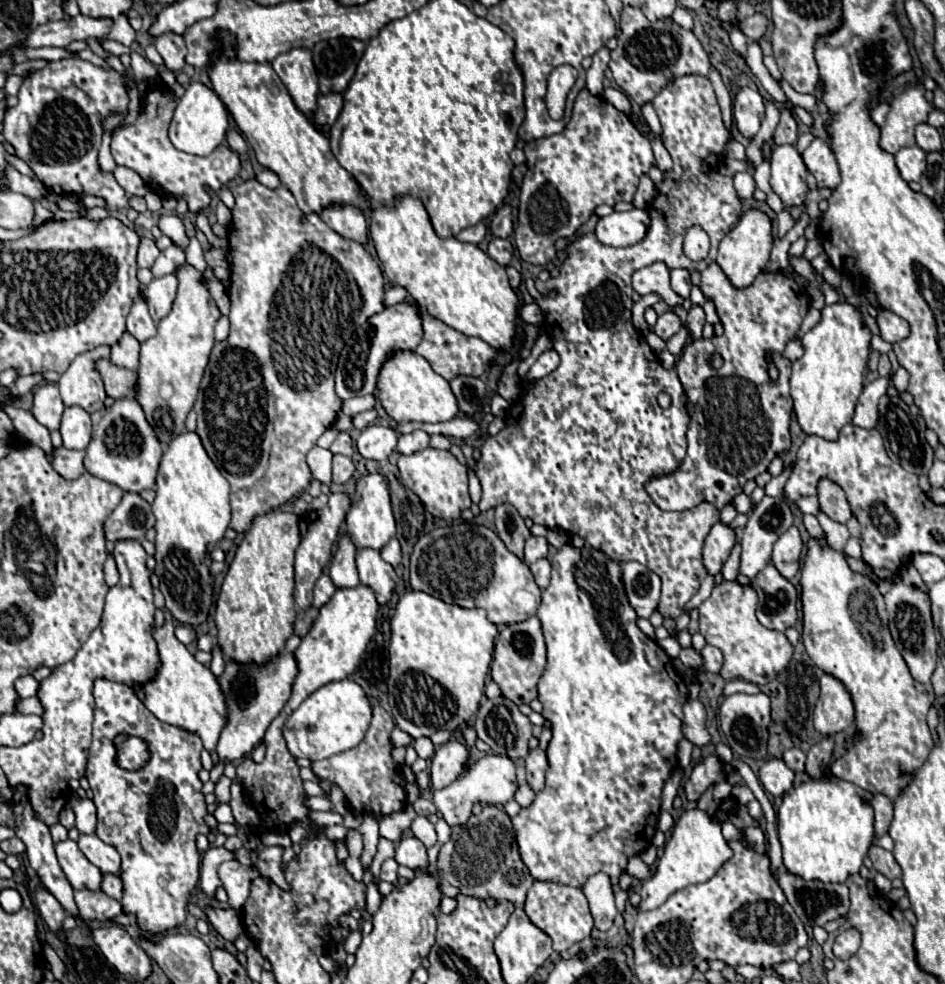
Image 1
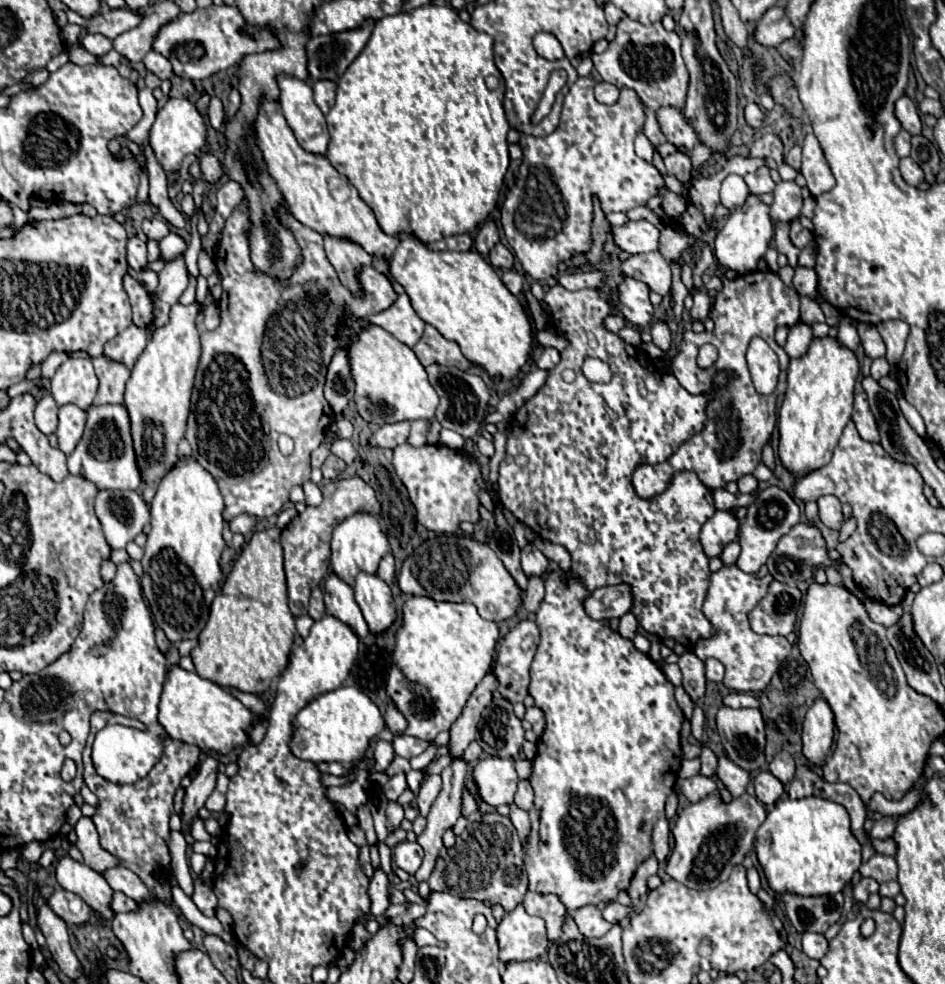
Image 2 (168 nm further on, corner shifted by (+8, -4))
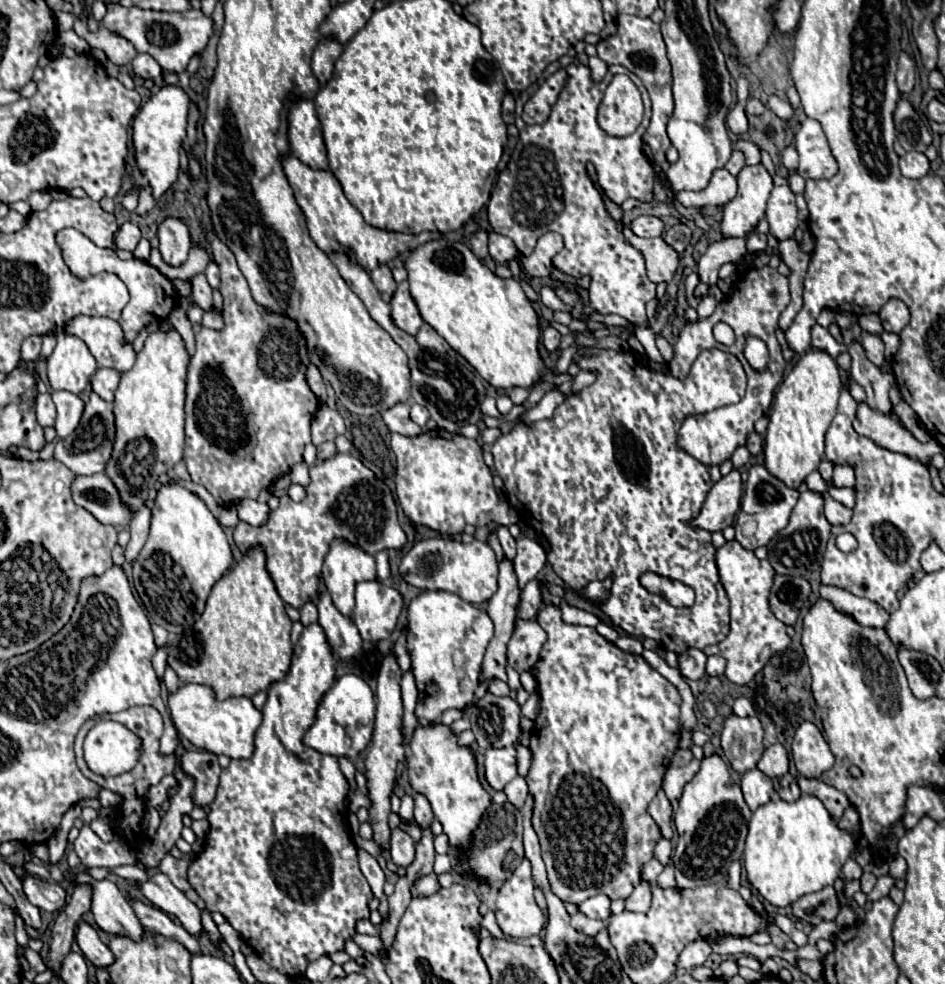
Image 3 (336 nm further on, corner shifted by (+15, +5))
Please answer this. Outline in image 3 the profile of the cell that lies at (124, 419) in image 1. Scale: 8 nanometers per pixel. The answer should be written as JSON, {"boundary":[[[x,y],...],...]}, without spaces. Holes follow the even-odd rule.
{"boundary":[[[95,392],[89,394],[89,402],[85,404],[85,412],[81,418],[81,424],[77,428],[77,432],[69,434],[67,438],[59,440],[55,444],[55,458],[65,464],[73,474],[85,474],[91,476],[95,472],[103,472],[105,464],[111,456],[111,448],[113,448],[113,440],[115,440],[115,418],[113,418],[113,404],[101,400]]]}

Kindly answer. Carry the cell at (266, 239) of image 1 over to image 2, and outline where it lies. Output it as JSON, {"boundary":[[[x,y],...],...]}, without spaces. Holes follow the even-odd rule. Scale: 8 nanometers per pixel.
{"boundary":[[[242,199],[242,203],[232,211],[232,215],[228,217],[224,229],[222,229],[222,239],[220,239],[220,247],[216,251],[216,269],[220,273],[220,283],[222,283],[222,299],[218,301],[218,307],[220,307],[220,325],[218,329],[214,331],[202,331],[200,339],[202,339],[202,357],[200,357],[200,365],[198,365],[198,373],[196,373],[196,383],[194,383],[194,391],[192,391],[192,407],[190,407],[190,417],[188,417],[188,429],[186,429],[186,439],[192,447],[192,457],[208,471],[212,473],[212,477],[216,479],[220,491],[222,491],[222,497],[224,497],[224,521],[232,521],[234,517],[246,513],[246,515],[254,515],[258,519],[266,519],[266,517],[272,517],[272,515],[278,515],[282,511],[282,507],[290,501],[288,495],[290,495],[290,489],[294,485],[302,485],[310,479],[310,451],[314,451],[322,437],[324,437],[324,431],[326,427],[330,425],[330,417],[332,417],[332,409],[328,405],[328,401],[324,399],[324,381],[326,381],[326,369],[330,365],[330,359],[334,357],[336,349],[340,347],[340,331],[344,325],[352,325],[356,319],[364,319],[368,315],[374,315],[374,313],[380,313],[384,309],[388,309],[394,301],[396,301],[396,293],[388,281],[386,275],[378,273],[372,265],[364,265],[360,267],[358,271],[358,283],[360,283],[360,289],[362,293],[356,295],[352,293],[348,287],[344,287],[344,283],[338,279],[338,273],[336,269],[332,267],[332,263],[328,261],[326,253],[324,253],[324,245],[322,245],[322,235],[316,233],[314,229],[308,229],[306,225],[302,225],[300,221],[296,221],[292,217],[292,213],[288,213],[288,209],[284,207],[278,207],[276,209],[276,217],[278,221],[294,235],[298,247],[300,247],[300,253],[302,253],[302,261],[300,265],[294,269],[294,273],[288,277],[288,279],[276,279],[276,277],[268,277],[266,273],[260,273],[256,271],[256,267],[252,265],[252,259],[250,259],[250,245],[248,245],[248,235],[252,231],[252,221],[248,217],[248,201]],[[278,435],[290,435],[292,441],[294,441],[294,453],[292,455],[282,455],[280,449],[278,449]]]}

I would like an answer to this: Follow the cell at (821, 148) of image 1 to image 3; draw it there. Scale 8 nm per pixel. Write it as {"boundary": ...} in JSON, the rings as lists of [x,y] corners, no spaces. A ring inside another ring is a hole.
{"boundary":[[[807,118],[795,136],[795,148],[799,152],[797,174],[813,180],[833,178],[837,174],[837,162],[833,160],[827,136],[817,120]]]}

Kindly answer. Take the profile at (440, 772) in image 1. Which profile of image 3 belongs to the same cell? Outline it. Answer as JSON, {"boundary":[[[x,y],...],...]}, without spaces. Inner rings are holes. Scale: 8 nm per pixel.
{"boundary":[[[413,794],[413,798],[415,798],[415,824],[419,828],[429,828],[433,822],[433,812],[429,802],[421,794]]]}

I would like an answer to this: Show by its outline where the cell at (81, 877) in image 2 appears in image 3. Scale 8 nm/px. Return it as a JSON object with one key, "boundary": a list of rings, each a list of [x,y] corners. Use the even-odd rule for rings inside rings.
{"boundary":[[[79,874],[73,878],[77,884],[91,884],[93,886],[93,902],[91,912],[95,916],[97,926],[107,934],[117,934],[131,938],[135,942],[143,940],[145,926],[133,916],[133,908],[119,892],[119,888],[109,880],[93,880],[87,874]]]}

